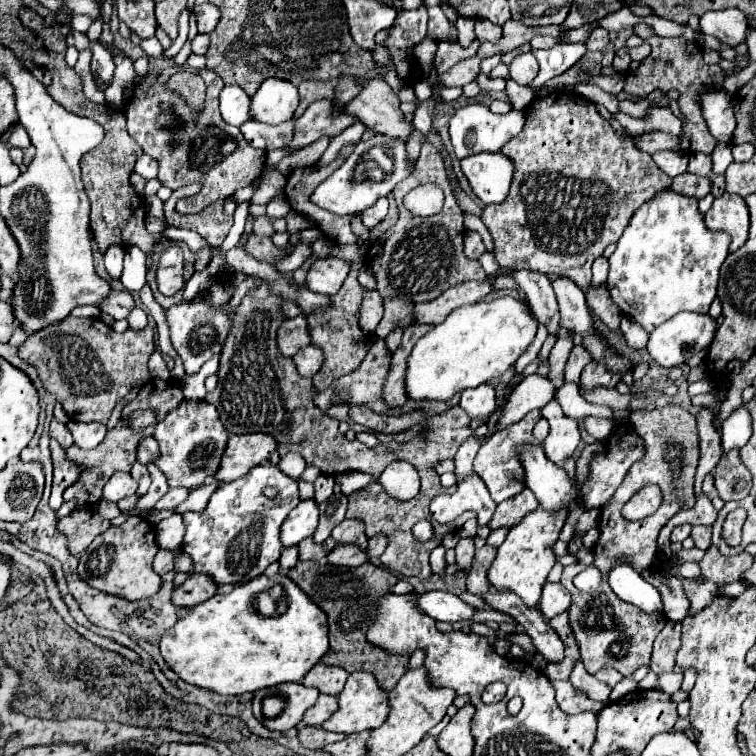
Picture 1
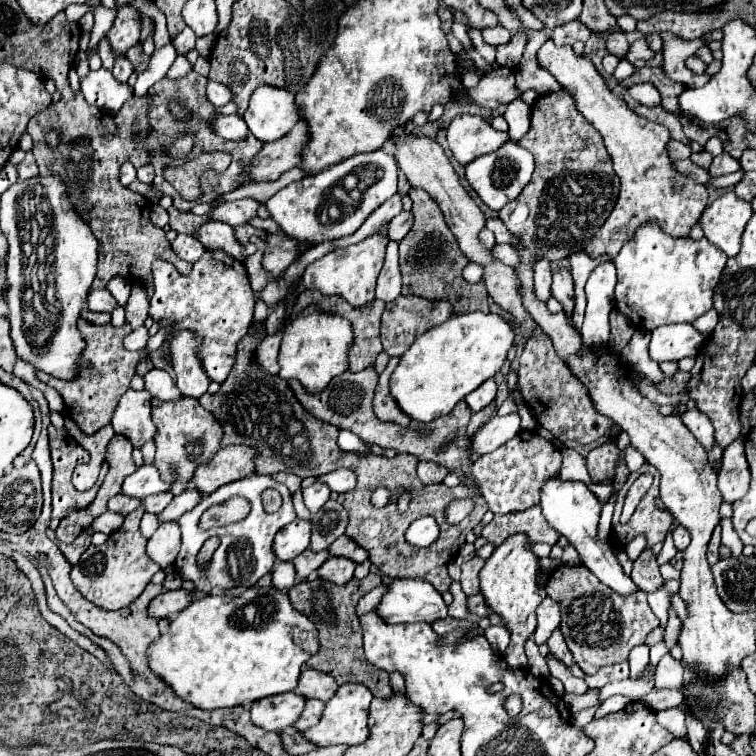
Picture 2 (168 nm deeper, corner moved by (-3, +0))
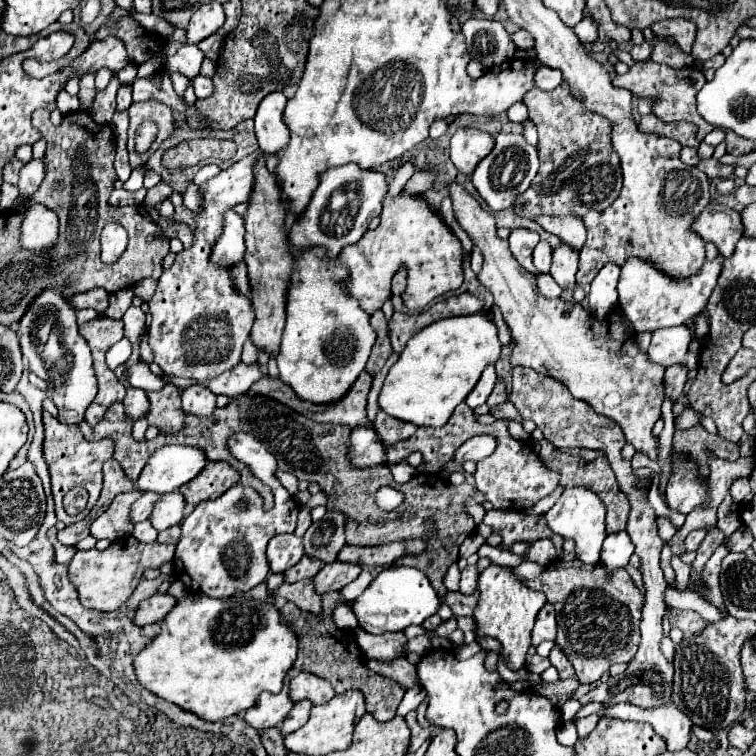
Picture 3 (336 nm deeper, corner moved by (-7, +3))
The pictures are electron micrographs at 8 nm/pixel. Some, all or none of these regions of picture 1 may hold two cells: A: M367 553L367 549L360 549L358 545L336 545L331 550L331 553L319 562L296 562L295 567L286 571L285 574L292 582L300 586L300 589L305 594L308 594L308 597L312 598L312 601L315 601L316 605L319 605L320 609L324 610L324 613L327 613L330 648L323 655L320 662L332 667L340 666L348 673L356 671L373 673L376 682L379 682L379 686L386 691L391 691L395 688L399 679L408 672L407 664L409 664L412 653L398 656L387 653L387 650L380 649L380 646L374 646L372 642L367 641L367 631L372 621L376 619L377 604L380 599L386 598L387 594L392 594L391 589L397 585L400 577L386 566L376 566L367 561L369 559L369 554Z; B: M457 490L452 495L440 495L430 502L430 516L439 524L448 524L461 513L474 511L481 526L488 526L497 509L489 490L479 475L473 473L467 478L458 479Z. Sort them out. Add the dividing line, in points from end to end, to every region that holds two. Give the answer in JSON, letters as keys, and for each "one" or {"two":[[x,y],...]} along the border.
{"A":{"two":[[326,558],[331,564],[343,565],[348,568],[354,568],[367,561]]},"B":"one"}

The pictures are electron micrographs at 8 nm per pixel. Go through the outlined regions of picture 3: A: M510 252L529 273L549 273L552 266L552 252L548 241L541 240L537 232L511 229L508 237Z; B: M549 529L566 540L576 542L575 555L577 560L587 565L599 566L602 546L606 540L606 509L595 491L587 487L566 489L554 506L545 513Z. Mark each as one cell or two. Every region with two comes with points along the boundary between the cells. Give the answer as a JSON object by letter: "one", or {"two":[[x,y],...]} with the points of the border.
{"A":{"two":[[541,240],[532,249],[532,264],[538,272]]},"B":"one"}

